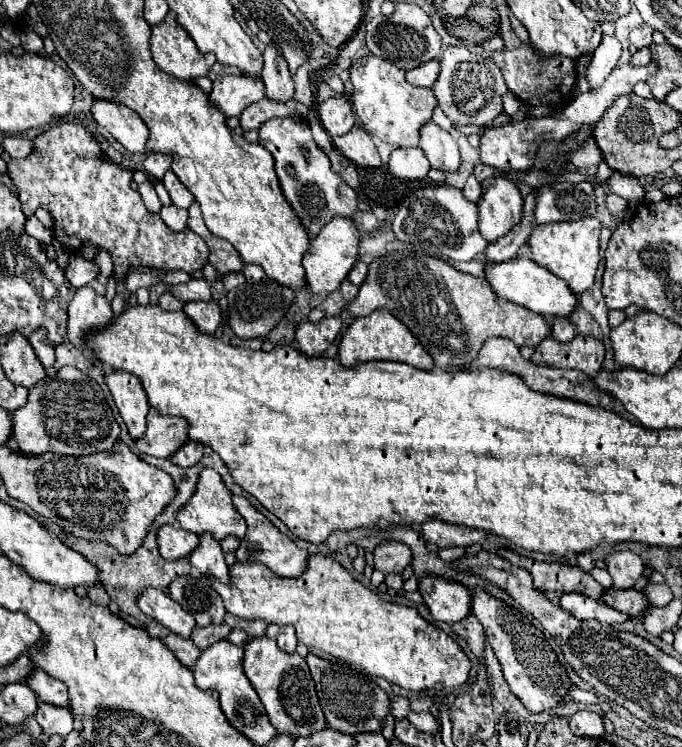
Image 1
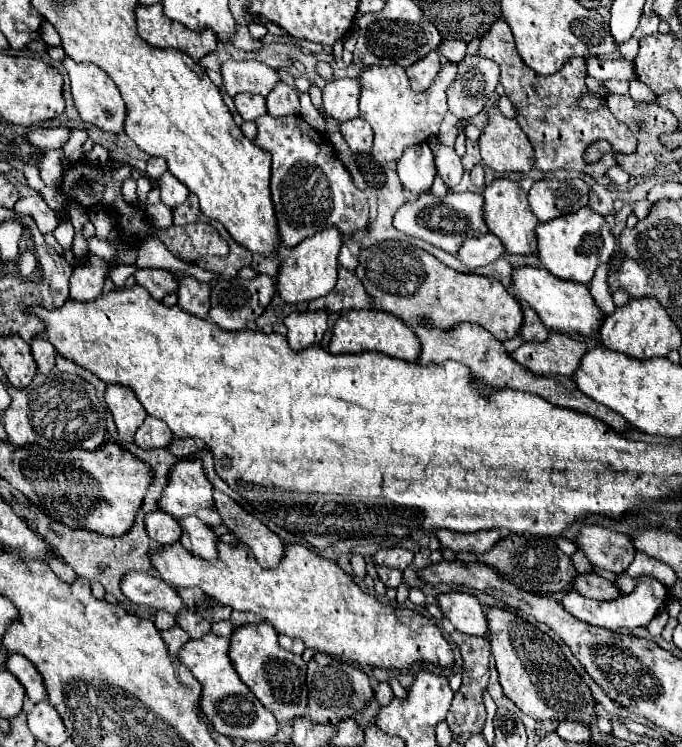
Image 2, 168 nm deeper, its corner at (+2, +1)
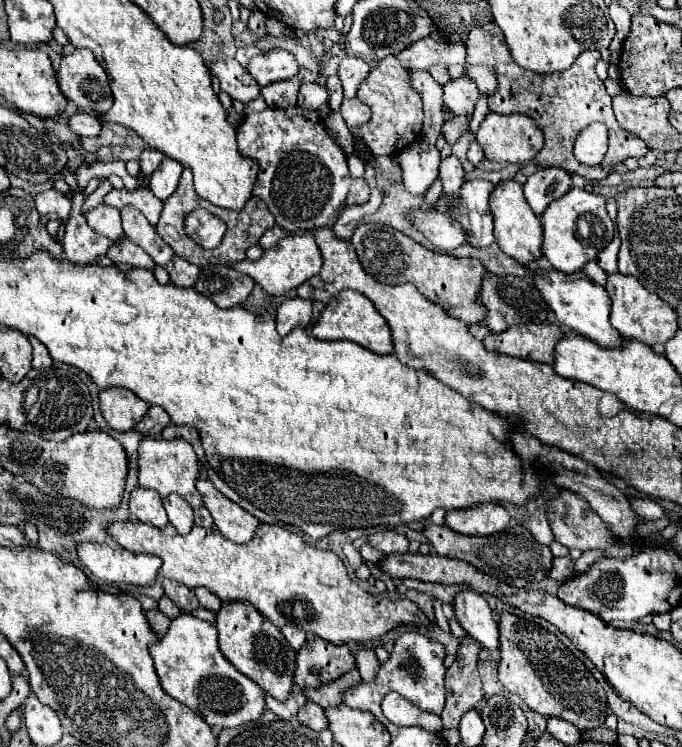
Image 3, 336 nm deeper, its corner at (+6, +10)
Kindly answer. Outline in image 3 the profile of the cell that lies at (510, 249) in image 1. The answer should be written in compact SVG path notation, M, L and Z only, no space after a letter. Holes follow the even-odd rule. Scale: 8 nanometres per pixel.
M417 210L413 218L415 218L415 226L425 234L425 238L445 254L467 244L469 234L453 218L445 218L435 210L427 210L427 212Z

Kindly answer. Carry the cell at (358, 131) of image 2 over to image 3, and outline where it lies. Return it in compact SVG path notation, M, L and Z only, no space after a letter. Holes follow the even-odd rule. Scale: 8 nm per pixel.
M345 98L343 104L341 104L341 116L343 116L345 124L349 126L349 130L355 132L361 124L367 124L369 122L371 110L359 98L353 98L353 100L347 100Z

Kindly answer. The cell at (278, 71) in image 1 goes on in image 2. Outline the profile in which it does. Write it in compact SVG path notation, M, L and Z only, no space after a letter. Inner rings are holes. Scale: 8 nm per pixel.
M277 83L267 95L267 113L273 117L299 115L299 95L287 83Z

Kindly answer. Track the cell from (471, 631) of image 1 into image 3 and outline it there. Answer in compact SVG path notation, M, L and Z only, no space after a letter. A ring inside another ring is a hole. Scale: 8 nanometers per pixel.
M465 636L459 642L457 658L445 674L447 706L441 712L445 728L457 728L461 716L469 710L475 710L475 704L483 700L481 678L477 672L477 660L481 650L481 642L471 636Z

